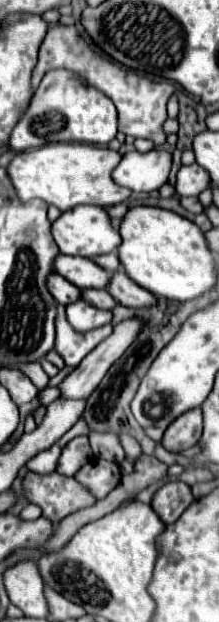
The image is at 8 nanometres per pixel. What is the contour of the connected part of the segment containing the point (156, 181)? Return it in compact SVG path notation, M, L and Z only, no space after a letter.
M161 149L149 153L131 151L125 153L117 169L113 171L113 181L121 187L129 187L133 193L149 193L163 187L171 171L171 155Z

